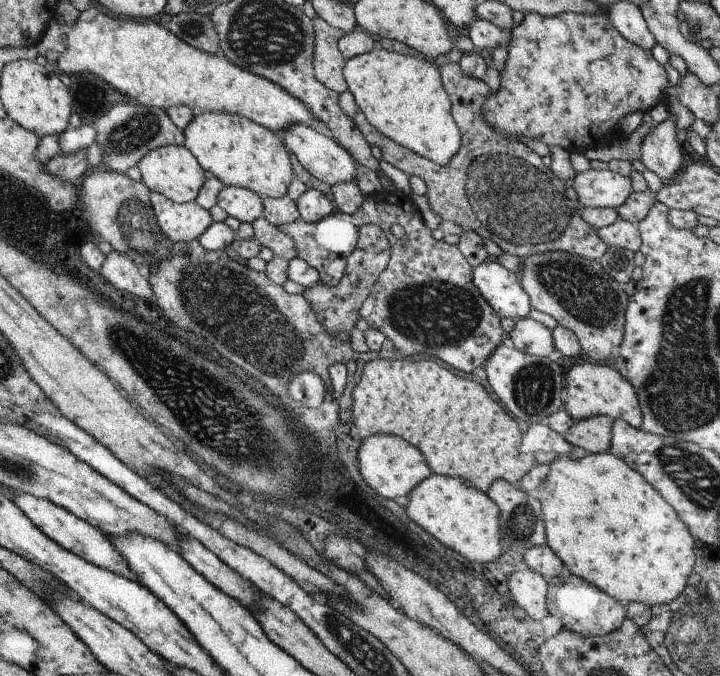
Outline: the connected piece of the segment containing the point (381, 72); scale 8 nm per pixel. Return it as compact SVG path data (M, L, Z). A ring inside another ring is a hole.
M376 45L374 50L345 61L343 75L358 108L378 132L440 166L457 154L461 132L451 113L452 105L439 66L434 61Z

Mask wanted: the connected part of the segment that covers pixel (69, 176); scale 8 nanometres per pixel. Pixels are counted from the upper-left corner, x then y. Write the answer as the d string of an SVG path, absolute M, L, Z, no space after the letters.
M87 149L65 155L58 153L45 164L45 171L64 179L67 183L78 183L90 170L86 159Z

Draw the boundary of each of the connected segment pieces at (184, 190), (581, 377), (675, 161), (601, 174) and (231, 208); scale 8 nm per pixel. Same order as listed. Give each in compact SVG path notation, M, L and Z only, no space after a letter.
M168 145L152 150L138 164L143 183L156 193L172 199L175 203L189 203L198 196L207 179L208 172L200 166L198 159L185 147Z
M594 362L576 364L568 374L565 374L565 388L568 390L568 394L563 402L563 407L575 421L594 415L608 415L614 420L622 419L630 426L641 428L643 414L635 388L614 366L594 364Z
M670 112L663 123L652 127L641 144L640 161L664 183L671 182L682 172L680 168L684 162L684 154L680 150L682 137L678 136L676 122Z
M590 168L583 173L577 173L569 185L572 200L578 205L593 209L617 209L633 192L630 177L623 177L610 169Z
M225 186L219 192L217 204L240 222L253 223L263 216L263 197L242 187Z

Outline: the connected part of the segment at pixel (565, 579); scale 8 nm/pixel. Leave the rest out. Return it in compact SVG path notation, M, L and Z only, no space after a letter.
M558 575L549 580L547 607L552 616L562 620L564 629L577 632L584 637L604 636L618 630L627 617L625 604L576 575Z

